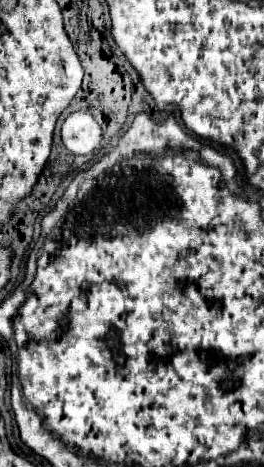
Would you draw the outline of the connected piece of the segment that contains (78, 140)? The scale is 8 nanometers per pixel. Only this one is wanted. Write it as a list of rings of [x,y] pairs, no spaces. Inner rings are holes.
[[[88,110],[72,112],[62,126],[62,142],[74,154],[92,154],[102,144],[102,128]]]

